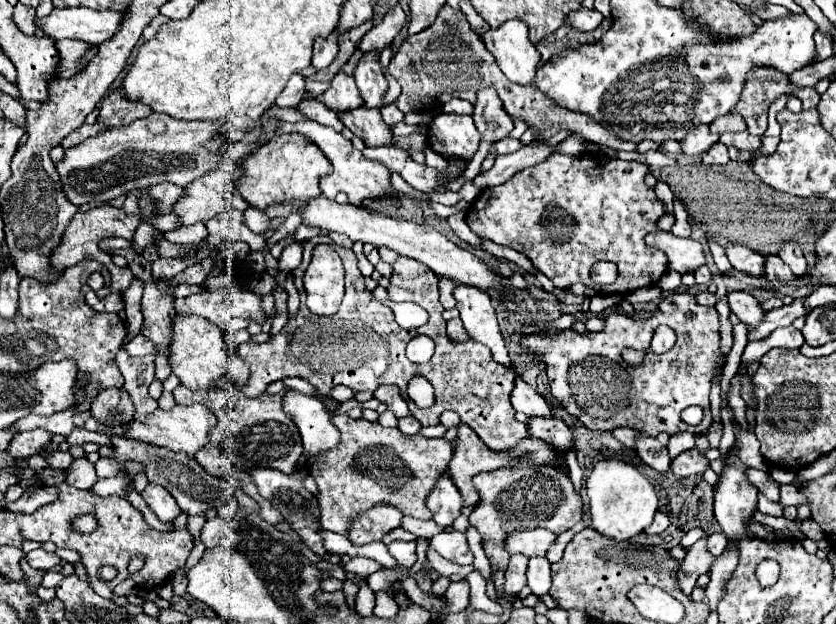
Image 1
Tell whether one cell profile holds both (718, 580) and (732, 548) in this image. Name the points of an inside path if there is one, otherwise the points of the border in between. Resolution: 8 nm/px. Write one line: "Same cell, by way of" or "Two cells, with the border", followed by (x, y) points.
Same cell, by way of (723, 564)

